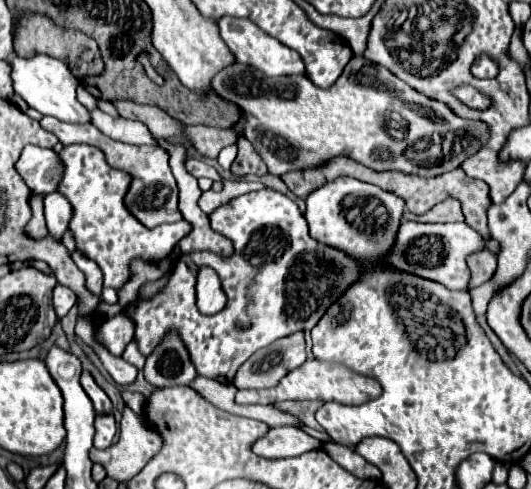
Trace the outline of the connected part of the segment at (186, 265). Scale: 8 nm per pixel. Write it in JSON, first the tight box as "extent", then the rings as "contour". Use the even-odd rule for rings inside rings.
{"extent":[127,188,359,384],"contour":[[[263,188],[251,194],[243,194],[239,198],[231,198],[231,202],[225,202],[223,206],[215,208],[209,220],[213,230],[233,240],[233,246],[235,246],[233,256],[219,258],[213,252],[181,256],[181,260],[173,268],[173,276],[167,288],[151,300],[137,300],[135,304],[127,306],[127,314],[135,322],[135,338],[139,342],[139,350],[143,356],[151,354],[151,350],[159,346],[167,330],[175,330],[179,338],[183,338],[183,344],[187,346],[199,376],[213,378],[217,382],[227,384],[233,380],[237,368],[255,350],[269,346],[277,338],[289,336],[297,330],[311,330],[319,322],[319,318],[325,314],[325,310],[347,290],[349,284],[355,282],[355,278],[359,276],[359,264],[349,256],[345,256],[343,252],[313,240],[309,236],[307,220],[299,212],[297,204],[289,200],[285,194],[271,188]],[[201,266],[209,266],[219,274],[221,286],[227,294],[227,306],[213,316],[201,314],[195,304],[195,284],[197,284],[197,272]]]}

